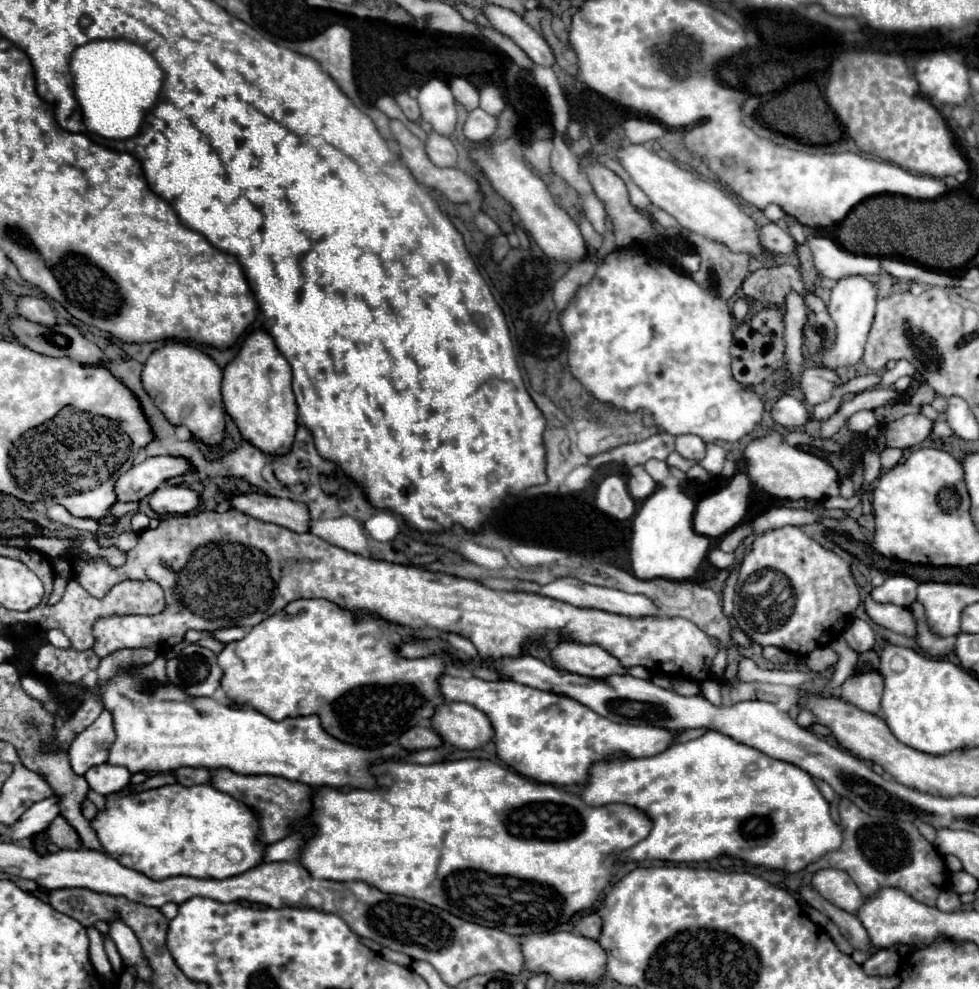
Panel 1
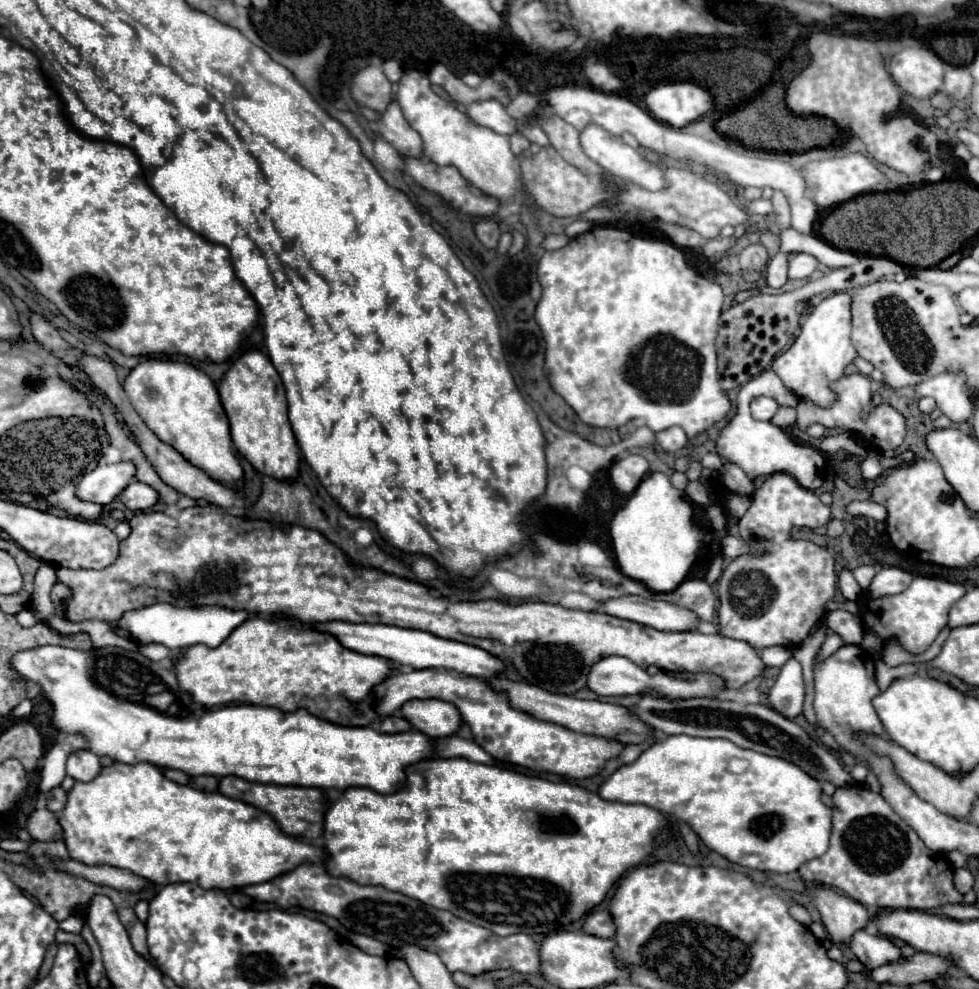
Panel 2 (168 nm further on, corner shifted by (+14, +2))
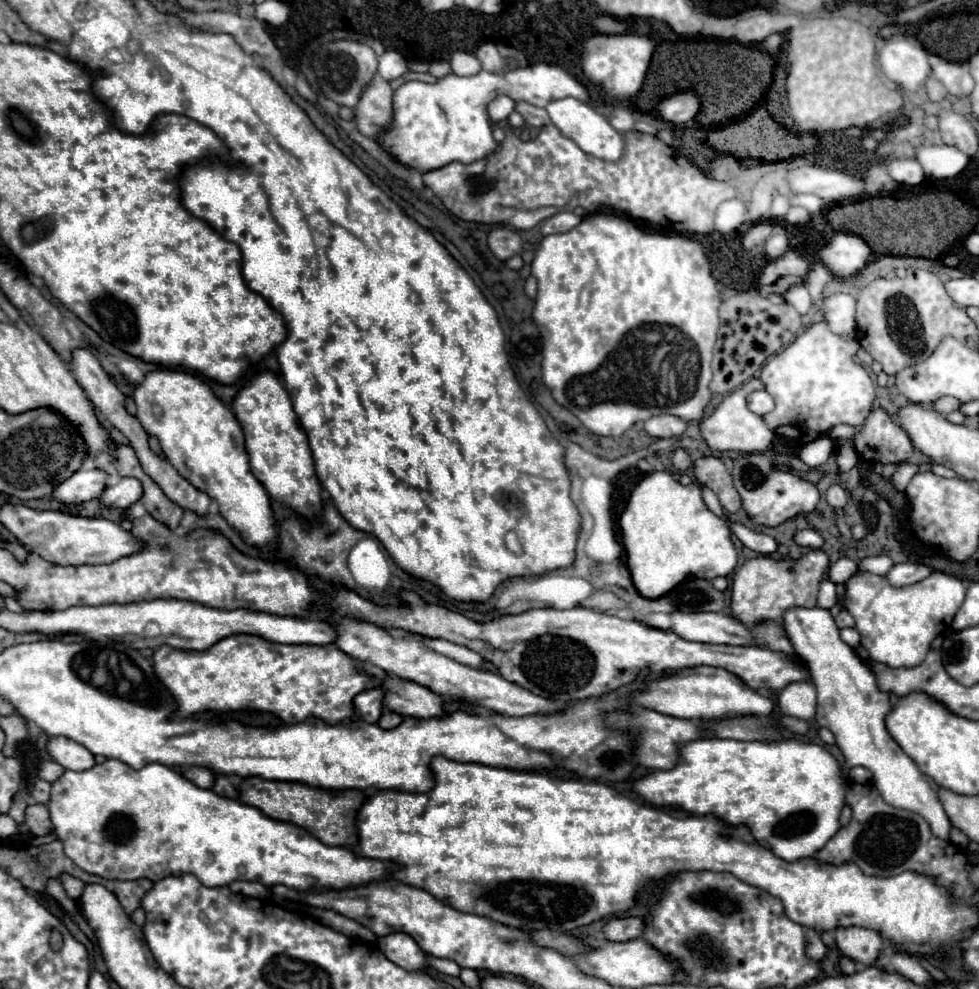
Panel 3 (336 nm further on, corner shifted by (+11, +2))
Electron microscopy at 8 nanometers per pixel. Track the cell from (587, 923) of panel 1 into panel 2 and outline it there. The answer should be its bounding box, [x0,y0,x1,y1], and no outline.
[582,910,614,938]

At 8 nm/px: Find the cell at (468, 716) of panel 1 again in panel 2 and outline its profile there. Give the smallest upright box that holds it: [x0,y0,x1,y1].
[400,700,460,738]

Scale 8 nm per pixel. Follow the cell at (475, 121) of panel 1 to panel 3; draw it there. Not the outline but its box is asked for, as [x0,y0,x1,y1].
[487,96,515,124]

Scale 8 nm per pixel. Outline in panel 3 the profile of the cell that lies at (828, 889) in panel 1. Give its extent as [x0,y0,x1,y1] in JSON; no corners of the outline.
[835,928,883,966]

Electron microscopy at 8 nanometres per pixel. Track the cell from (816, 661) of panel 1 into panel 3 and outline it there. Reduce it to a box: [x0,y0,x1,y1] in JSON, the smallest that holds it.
[777,680,815,720]

